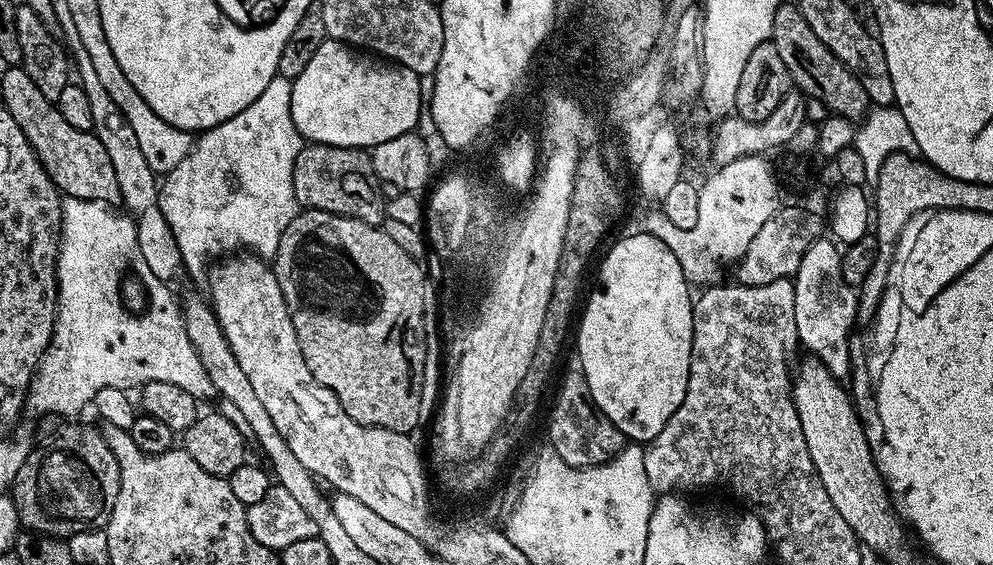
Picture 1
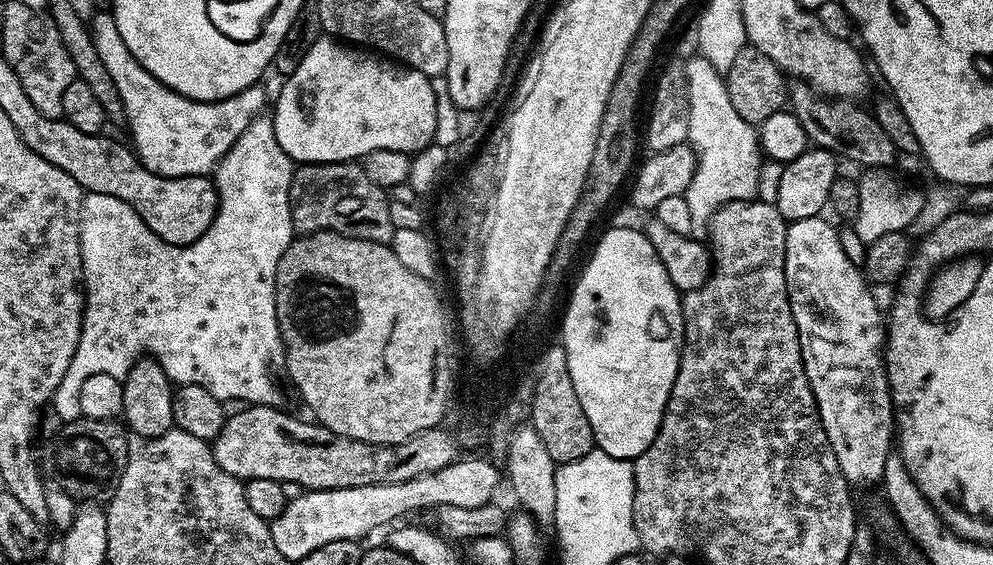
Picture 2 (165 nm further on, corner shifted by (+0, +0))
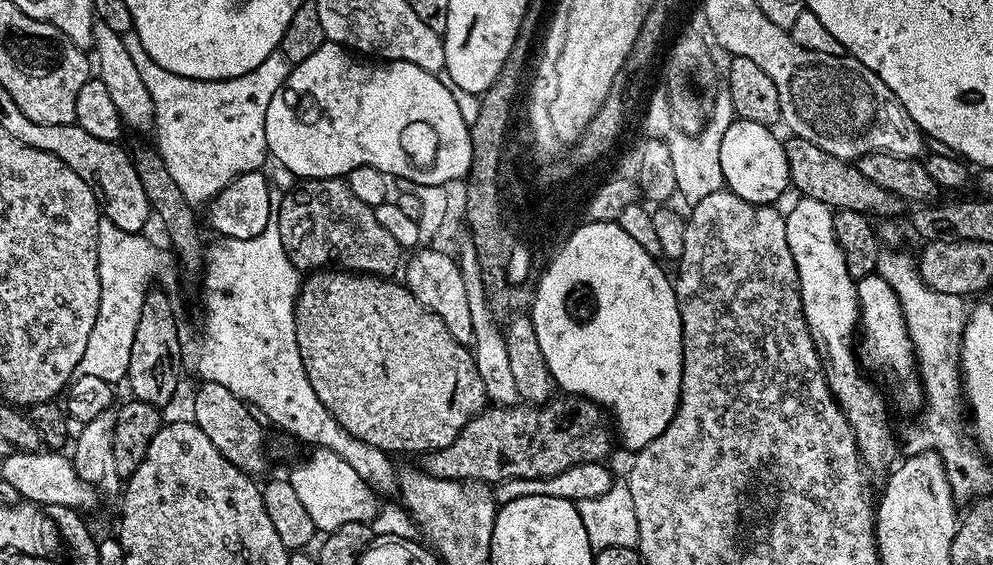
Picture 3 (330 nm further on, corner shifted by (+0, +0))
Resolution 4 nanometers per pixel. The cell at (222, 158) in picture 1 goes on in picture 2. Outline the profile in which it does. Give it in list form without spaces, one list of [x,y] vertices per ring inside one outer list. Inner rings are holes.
[[[261,114],[257,116],[254,122],[250,122],[250,126],[246,126],[246,130],[242,130],[238,142],[234,142],[234,146],[230,146],[230,150],[221,158],[220,163],[214,169],[219,204],[213,224],[206,230],[206,234],[202,234],[200,240],[182,246],[167,244],[158,234],[154,234],[139,214],[126,202],[122,202],[122,198],[114,198],[111,194],[98,194],[97,192],[84,193],[84,201],[80,211],[80,253],[82,254],[82,270],[84,271],[84,321],[78,338],[78,350],[74,350],[74,358],[70,358],[70,370],[66,370],[62,382],[56,388],[54,405],[56,404],[56,412],[61,416],[61,421],[81,419],[78,390],[82,390],[82,382],[86,382],[86,378],[90,378],[90,374],[110,374],[110,378],[118,378],[123,381],[128,371],[135,366],[136,361],[145,354],[160,363],[162,370],[168,375],[173,385],[202,386],[206,390],[210,390],[210,394],[214,394],[214,398],[218,398],[221,402],[244,400],[240,402],[248,406],[253,404],[276,406],[281,403],[280,396],[276,393],[275,386],[272,385],[272,359],[275,356],[277,359],[282,348],[280,327],[276,321],[276,271],[282,254],[291,246],[294,239],[292,207],[288,197],[293,171],[294,162],[282,150],[282,146],[278,146],[278,138],[274,134],[271,115]]]

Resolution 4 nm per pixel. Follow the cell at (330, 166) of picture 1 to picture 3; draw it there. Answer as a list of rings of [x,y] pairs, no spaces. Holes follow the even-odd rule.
[[[304,178],[296,182],[280,204],[278,223],[290,262],[301,273],[331,266],[345,272],[388,278],[396,267],[396,271],[401,267],[400,244],[379,225],[376,210],[357,198],[343,179]]]

